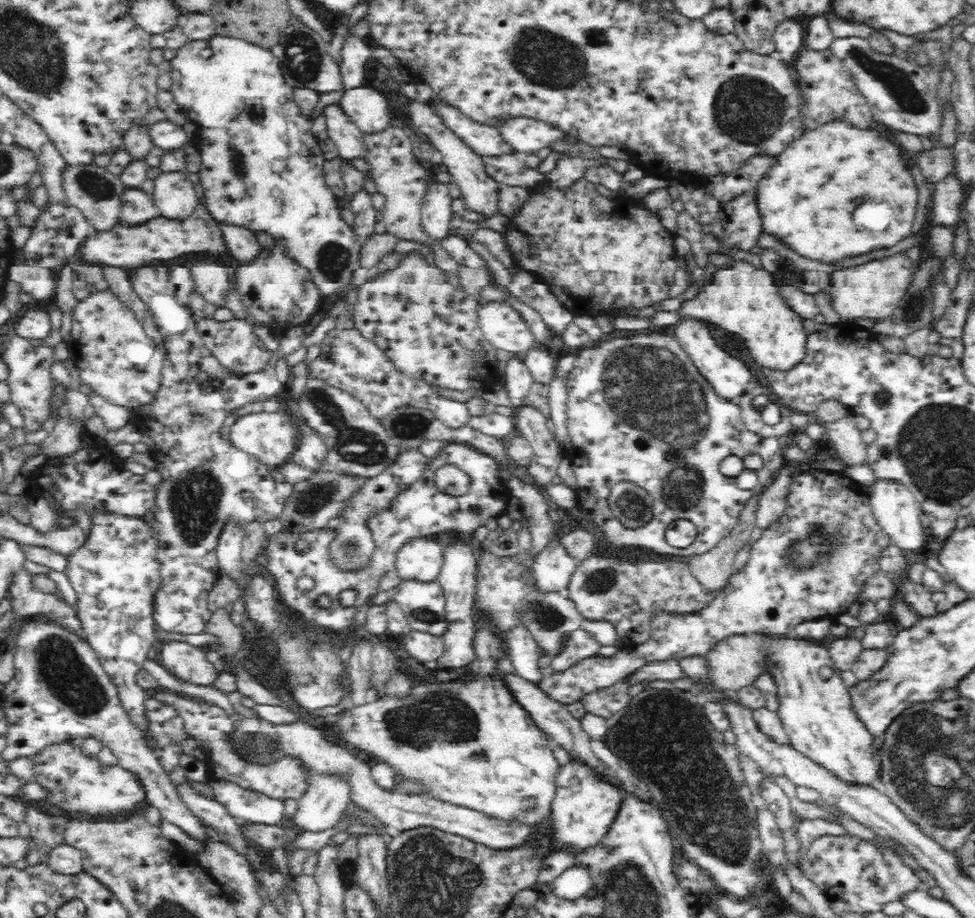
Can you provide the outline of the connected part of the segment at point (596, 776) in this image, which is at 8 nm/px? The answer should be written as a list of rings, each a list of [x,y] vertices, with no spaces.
[[[571,758],[570,762],[559,768],[554,806],[548,824],[548,828],[554,828],[552,840],[556,846],[587,850],[599,845],[622,809],[627,796],[626,789],[618,785],[618,782],[610,781],[606,774],[594,770],[594,767],[580,759]]]

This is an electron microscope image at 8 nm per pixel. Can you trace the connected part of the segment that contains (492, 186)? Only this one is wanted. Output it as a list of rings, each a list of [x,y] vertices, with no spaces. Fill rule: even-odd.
[[[408,98],[406,100],[406,110],[408,110],[410,122],[414,124],[414,128],[418,130],[418,133],[425,134],[434,149],[442,154],[442,163],[446,166],[447,172],[452,175],[452,182],[460,189],[462,193],[460,198],[469,210],[480,214],[482,218],[491,219],[501,214],[499,203],[502,185],[493,180],[485,171],[485,164],[482,162],[481,156],[475,153],[454,131],[450,130],[450,127],[444,124],[442,117],[432,111],[430,103]]]

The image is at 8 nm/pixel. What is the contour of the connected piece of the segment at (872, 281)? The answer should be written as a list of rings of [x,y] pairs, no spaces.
[[[896,254],[832,272],[829,276],[828,292],[832,298],[831,306],[834,313],[842,319],[842,325],[848,325],[858,318],[879,321],[892,317],[896,304],[899,304],[899,300],[906,294],[914,267],[914,263],[904,254]]]

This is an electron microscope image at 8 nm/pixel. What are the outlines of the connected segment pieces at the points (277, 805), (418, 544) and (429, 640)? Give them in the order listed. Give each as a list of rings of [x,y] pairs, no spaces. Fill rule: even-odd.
[[[210,780],[210,785],[214,787],[214,800],[220,802],[240,822],[278,825],[291,813],[287,803],[281,799],[240,788],[238,784]]]
[[[411,538],[396,553],[395,573],[401,579],[433,581],[443,561],[444,546],[430,538]]]
[[[408,630],[398,639],[404,644],[409,656],[426,664],[438,661],[445,648],[441,635],[431,635],[417,630]]]

